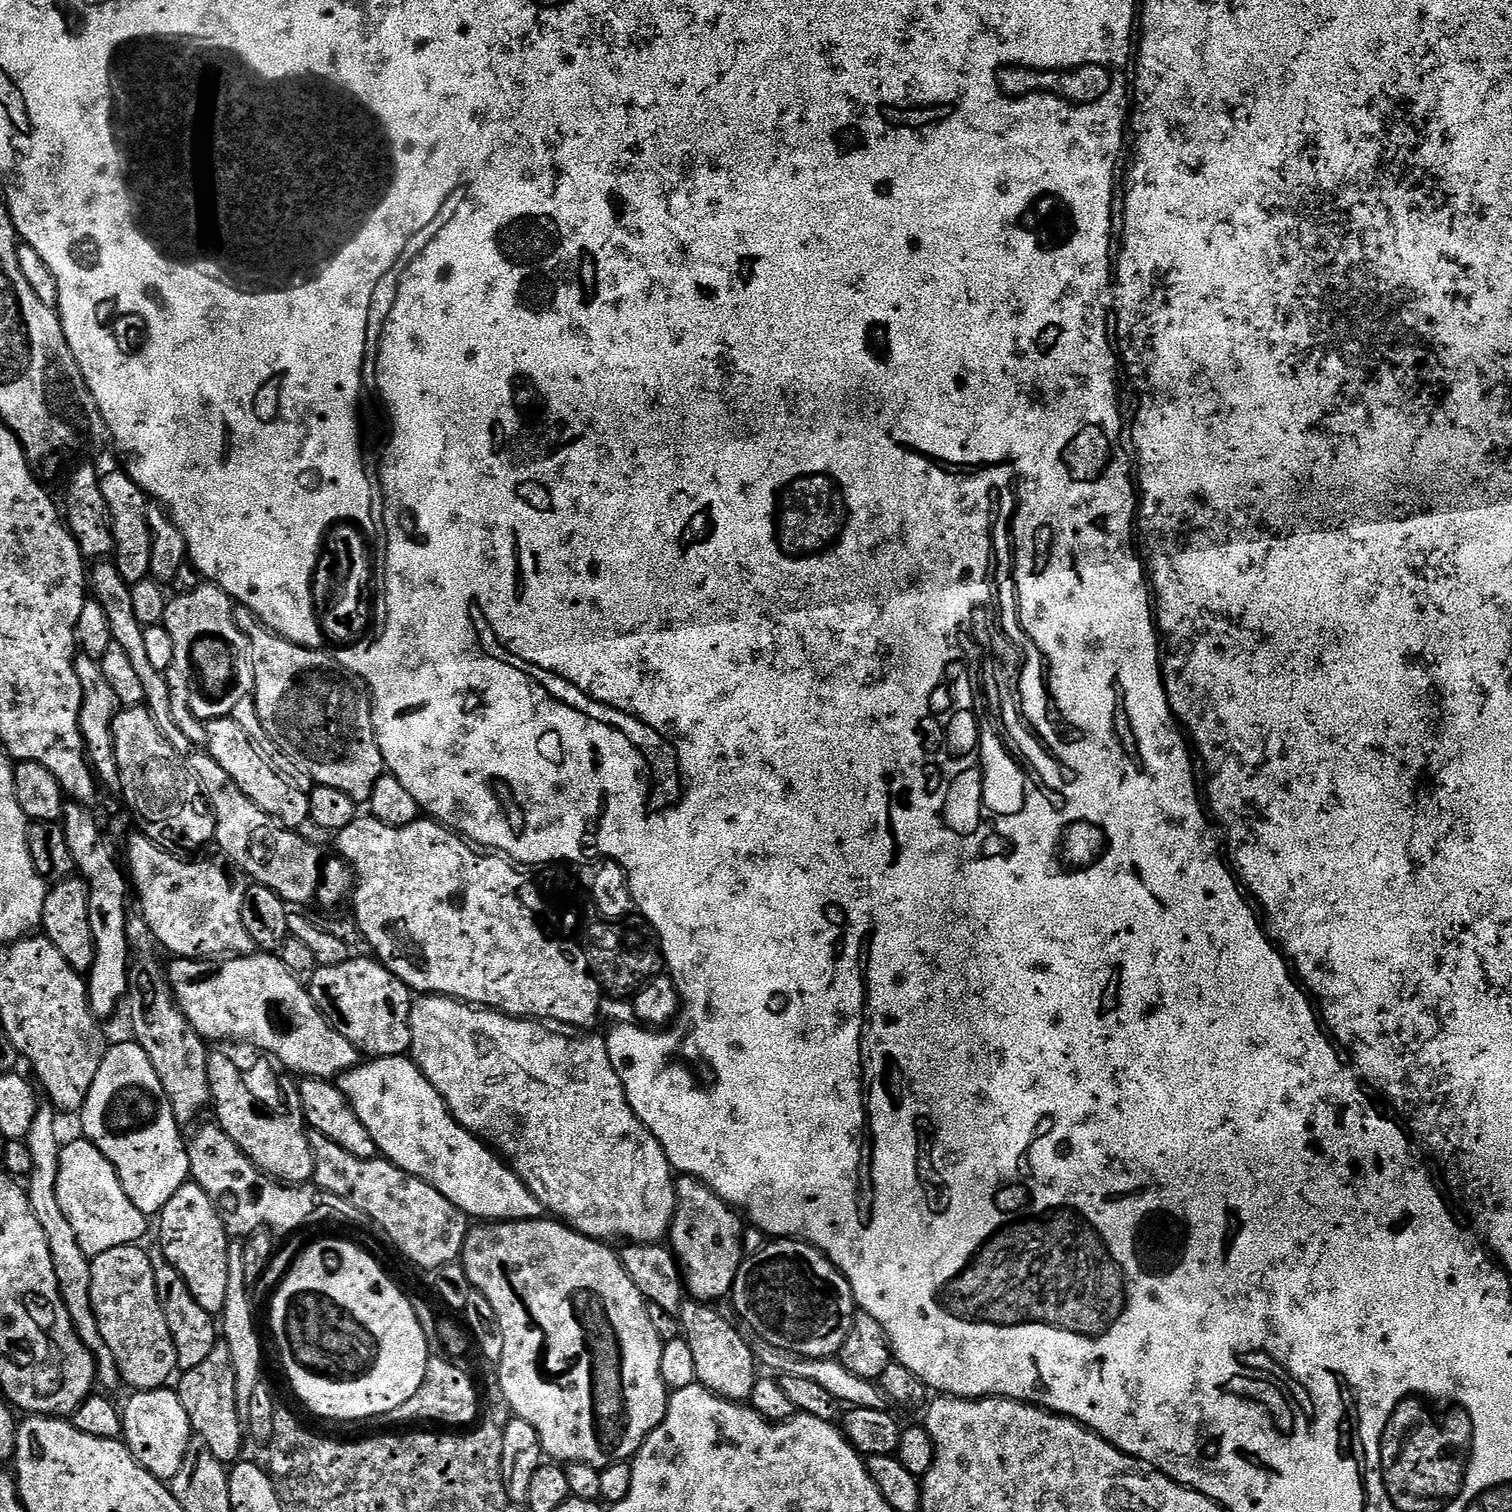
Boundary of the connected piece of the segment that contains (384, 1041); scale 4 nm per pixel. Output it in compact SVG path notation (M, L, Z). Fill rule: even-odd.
M350 958L338 966L317 967L314 978L306 987L314 1006L318 1006L330 1026L338 1030L338 1034L342 1034L342 1038L346 1038L346 1042L350 1042L365 1057L403 1056L411 1049L410 1014L414 993L389 968L384 967L379 959Z

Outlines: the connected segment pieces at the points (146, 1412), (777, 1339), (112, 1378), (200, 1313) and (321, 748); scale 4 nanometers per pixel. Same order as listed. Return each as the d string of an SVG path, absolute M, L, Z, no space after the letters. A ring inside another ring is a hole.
M165 1386L145 1392L133 1391L132 1397L122 1404L122 1443L147 1472L165 1482L171 1482L174 1474L178 1474L182 1458L186 1458L186 1450L194 1438L190 1418L186 1418L179 1391L172 1389L171 1392L170 1389L171 1387Z
M776 1238L768 1243L772 1244L741 1260L740 1269L734 1278L730 1301L732 1300L737 1314L740 1315L739 1323L749 1333L752 1331L757 1336L757 1341L774 1346L778 1350L804 1356L807 1360L827 1360L835 1357L842 1342L846 1342L852 1317L858 1311L850 1282L841 1274L840 1269L833 1266L832 1259L812 1244L799 1238Z
M51 1106L37 1107L34 1122L26 1137L32 1163L32 1174L26 1180L30 1210L34 1210L34 1218L38 1218L38 1226L42 1226L42 1234L46 1234L46 1242L50 1246L50 1258L54 1262L54 1274L58 1278L60 1297L70 1314L78 1338L91 1350L92 1357L96 1360L96 1374L99 1383L105 1384L108 1388L121 1387L120 1371L114 1362L114 1354L110 1354L110 1346L106 1346L106 1342L102 1342L96 1315L92 1313L90 1257L82 1254L82 1246L78 1246L78 1238L74 1238L74 1230L70 1227L70 1222L66 1222L66 1218L58 1206L56 1183L58 1182L62 1140L56 1137L56 1119L58 1119L58 1113L55 1108Z
M158 1246L147 1249L150 1258L150 1266L154 1270L154 1286L158 1290L158 1302L166 1314L166 1326L170 1326L170 1338L174 1342L174 1350L178 1354L177 1369L181 1373L194 1370L210 1355L218 1343L217 1321L207 1312L198 1306L194 1294L186 1286L182 1274L170 1266L170 1262L164 1257L164 1252Z
M263 626L257 629L250 636L252 686L258 718L262 718L273 749L280 751L298 771L312 776L313 785L330 786L357 802L367 801L373 784L385 775L386 769L372 728L372 698L364 681L346 671L327 652L304 648Z

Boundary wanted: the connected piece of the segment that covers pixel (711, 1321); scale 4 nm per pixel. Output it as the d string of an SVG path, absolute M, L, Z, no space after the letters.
M689 1299L680 1305L678 1313L683 1339L687 1340L690 1351L694 1354L696 1379L703 1388L709 1388L722 1398L737 1402L751 1401L758 1379L758 1361L753 1345L744 1341L745 1333L735 1323L732 1325L722 1313L715 1312L712 1308L715 1307Z

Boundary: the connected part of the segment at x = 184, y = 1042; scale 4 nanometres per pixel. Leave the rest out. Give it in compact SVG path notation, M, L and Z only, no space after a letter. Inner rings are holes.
M140 960L131 965L128 978L128 994L126 1009L132 1015L132 1032L135 1043L146 1050L146 1058L158 1073L162 1082L162 1090L166 1090L166 1098L174 1110L181 1125L188 1123L203 1110L209 1107L212 1099L210 1090L210 1074L208 1073L209 1045L203 1036L190 1026L190 1022L176 1005L176 997L172 994L172 985L163 967L159 968L152 960Z

